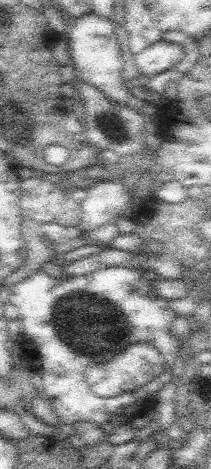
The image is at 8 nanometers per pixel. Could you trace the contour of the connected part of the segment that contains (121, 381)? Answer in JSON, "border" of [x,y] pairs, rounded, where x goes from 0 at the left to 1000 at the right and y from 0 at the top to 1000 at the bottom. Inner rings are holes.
{"border":[[[630,731],[569,757],[521,770],[445,776],[408,793],[408,808],[436,834],[488,849],[559,846],[659,832],[777,791],[773,765],[725,731]]]}

